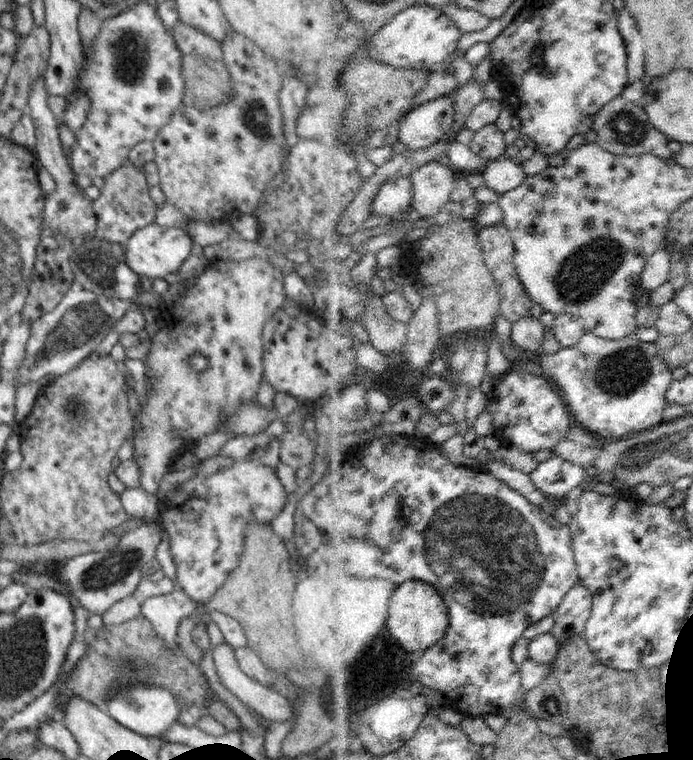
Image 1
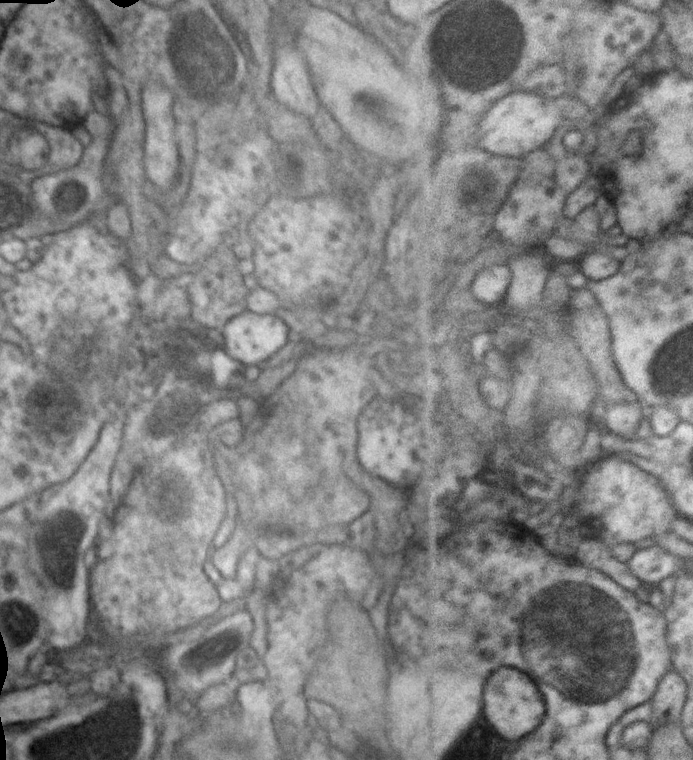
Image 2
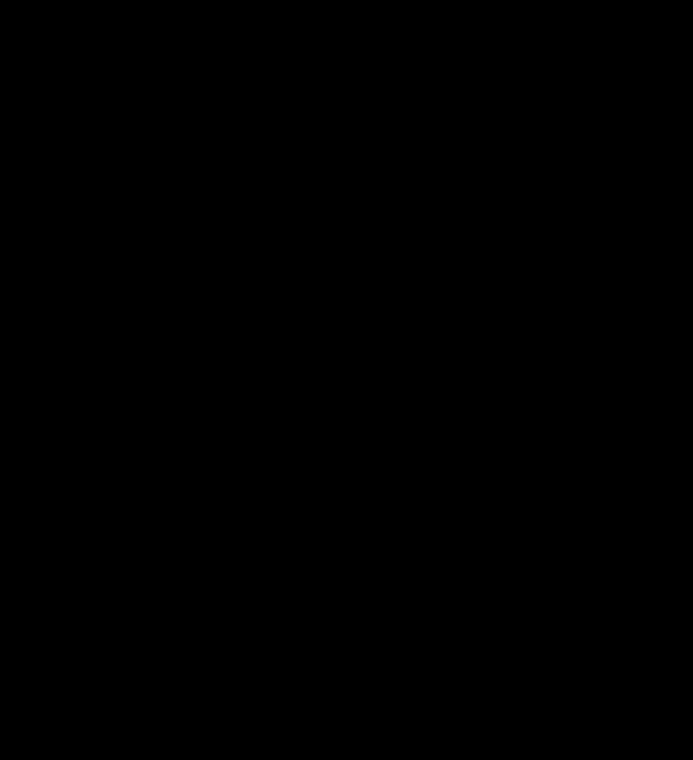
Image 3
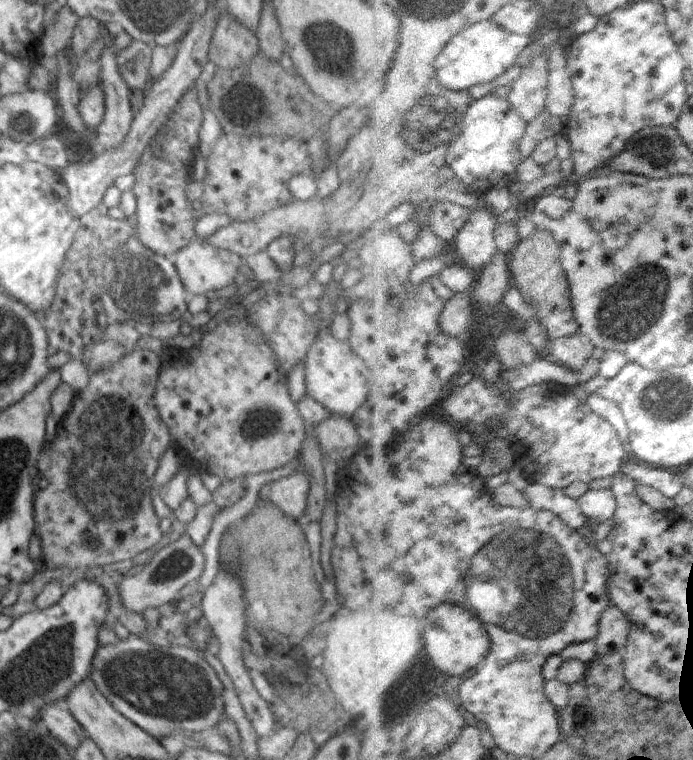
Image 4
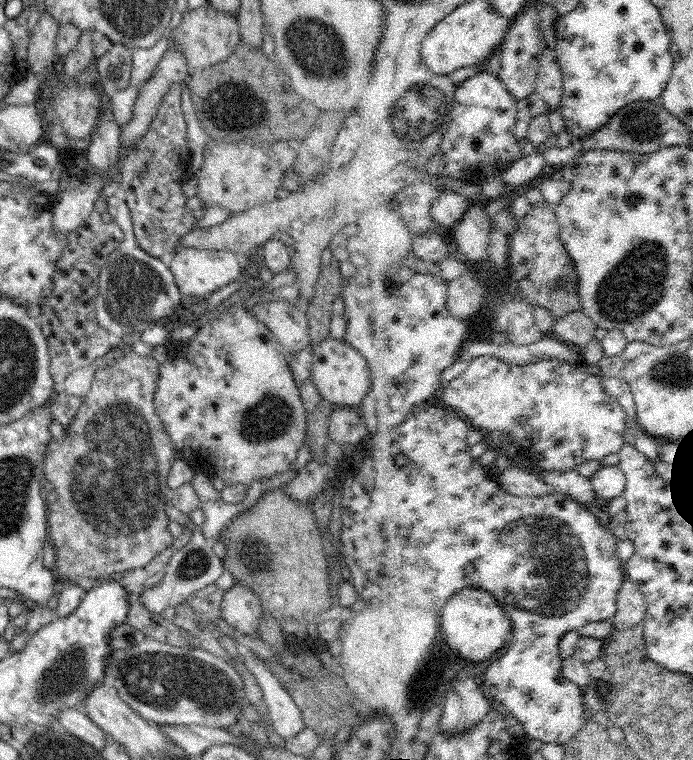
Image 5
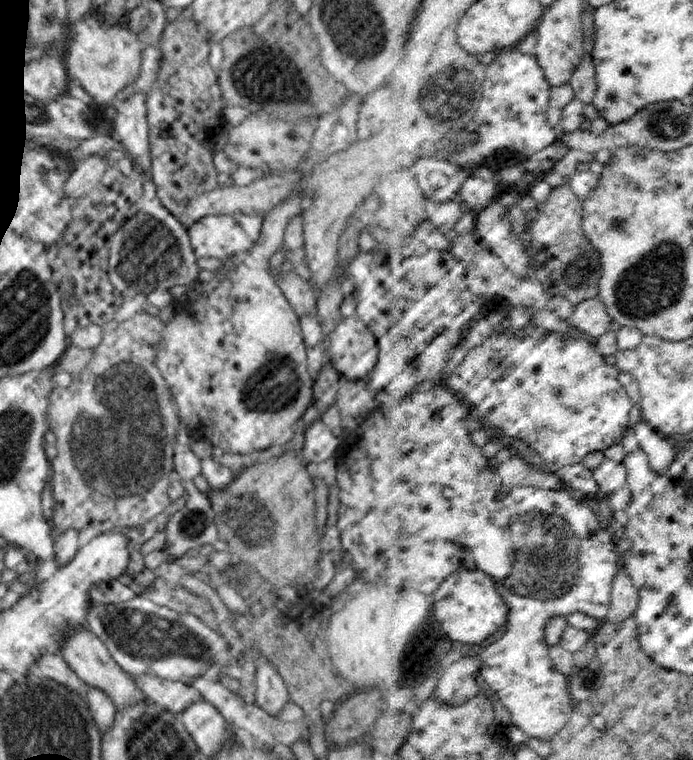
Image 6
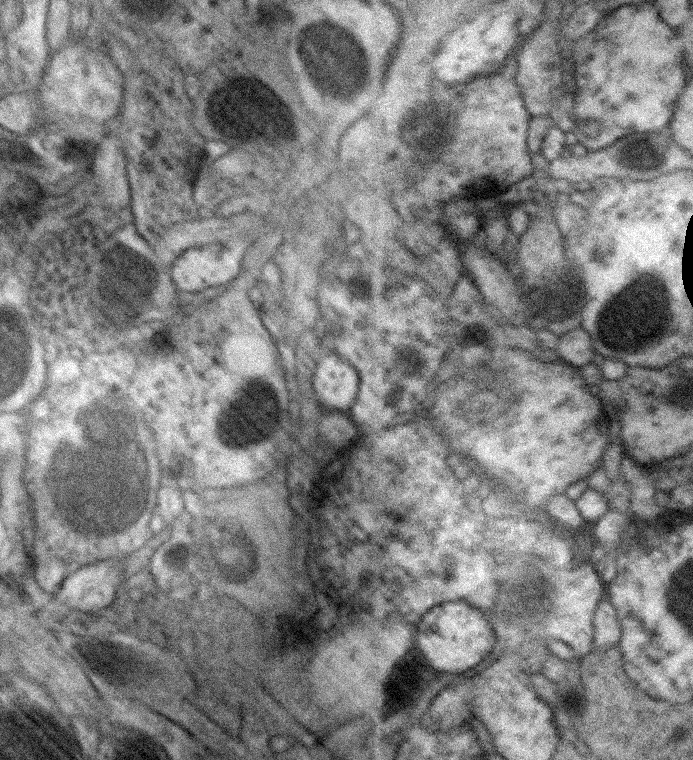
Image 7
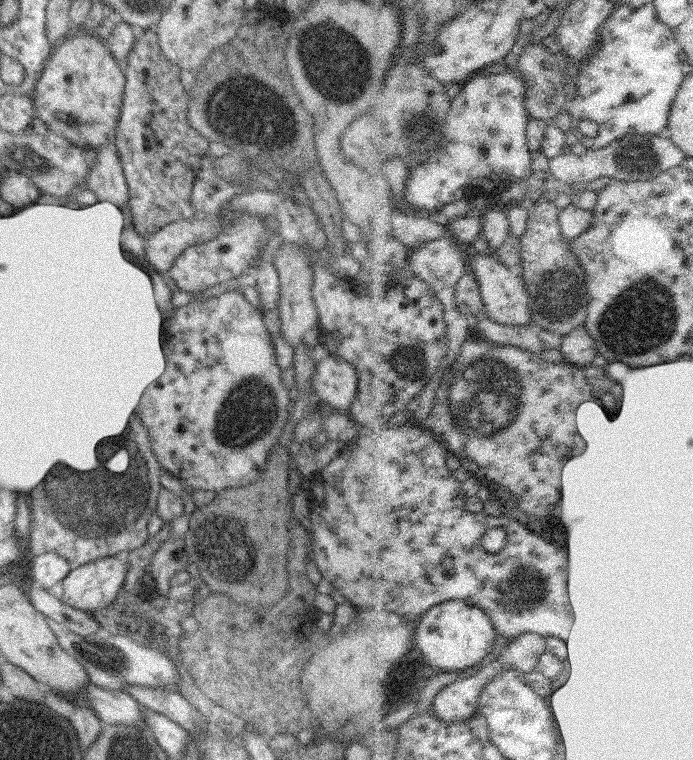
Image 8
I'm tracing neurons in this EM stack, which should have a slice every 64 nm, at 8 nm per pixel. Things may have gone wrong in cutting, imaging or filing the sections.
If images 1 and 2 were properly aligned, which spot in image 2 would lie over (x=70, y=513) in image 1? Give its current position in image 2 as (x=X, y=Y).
(x=165, y=600)

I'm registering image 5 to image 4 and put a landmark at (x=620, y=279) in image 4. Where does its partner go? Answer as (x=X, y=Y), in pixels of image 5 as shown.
(x=618, y=255)

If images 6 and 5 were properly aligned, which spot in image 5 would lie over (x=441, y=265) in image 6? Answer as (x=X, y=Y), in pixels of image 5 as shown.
(x=422, y=285)

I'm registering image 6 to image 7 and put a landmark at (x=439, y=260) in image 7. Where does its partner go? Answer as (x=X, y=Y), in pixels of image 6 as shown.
(x=458, y=229)

